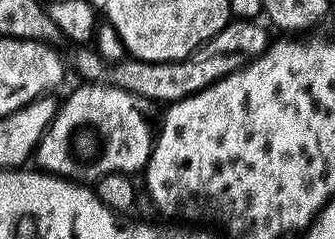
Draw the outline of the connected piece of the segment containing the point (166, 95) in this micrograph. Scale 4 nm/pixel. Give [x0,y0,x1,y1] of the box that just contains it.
[72,18,272,104]

